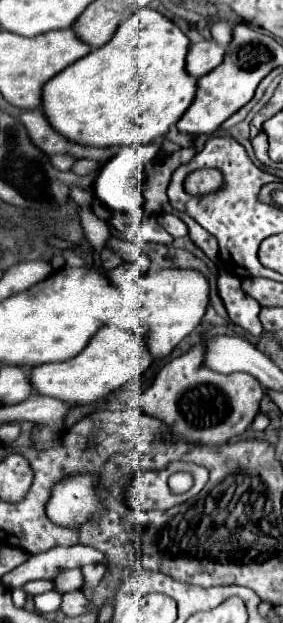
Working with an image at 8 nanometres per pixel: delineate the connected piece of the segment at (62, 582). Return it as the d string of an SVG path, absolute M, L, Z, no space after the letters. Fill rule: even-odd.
M68 569L68 571L62 571L56 579L56 591L58 593L66 593L66 591L72 591L72 589L80 589L84 579L82 579L82 571L80 569Z

